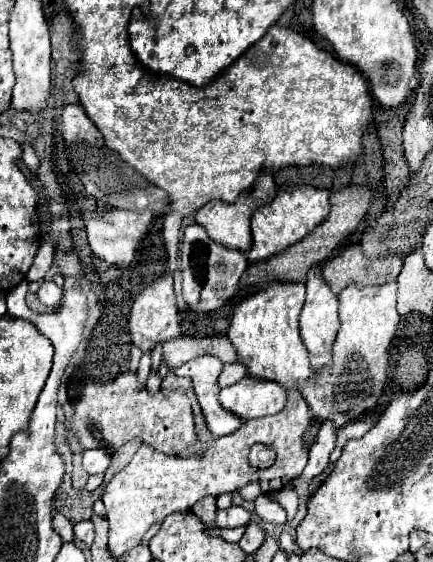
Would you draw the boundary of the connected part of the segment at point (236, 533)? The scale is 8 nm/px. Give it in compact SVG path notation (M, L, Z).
M208 525L205 526L206 526L206 530L208 530L208 533L212 534L212 536L220 535L226 541L234 542L234 543L240 541L246 530L246 526L238 527L235 529L218 529L218 528L212 528L211 526Z

